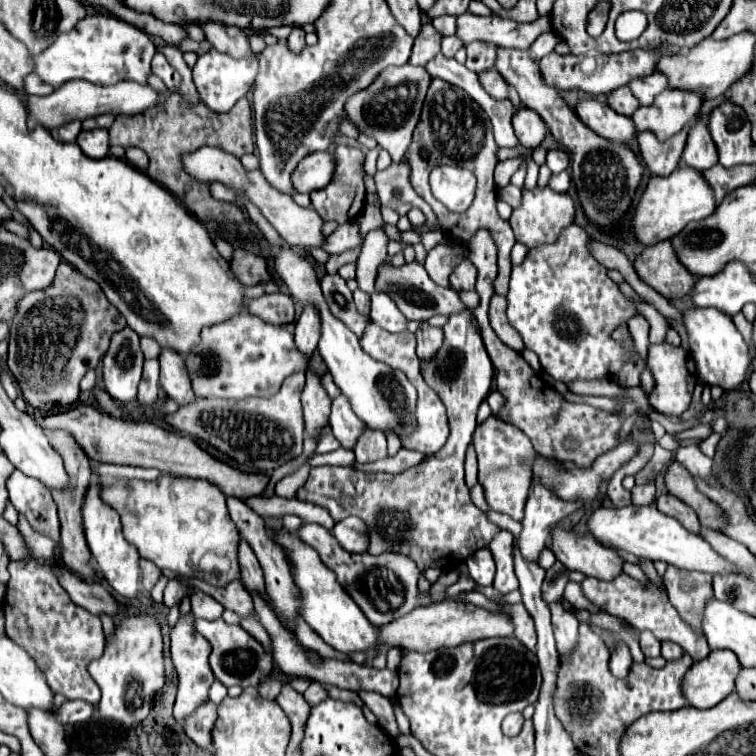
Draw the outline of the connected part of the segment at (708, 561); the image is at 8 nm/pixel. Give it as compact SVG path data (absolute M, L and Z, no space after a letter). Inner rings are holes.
M629 505L621 509L599 507L593 511L589 519L589 529L603 545L633 553L637 557L647 557L651 561L665 561L669 565L675 565L677 569L687 569L687 571L701 571L711 575L743 575L745 579L751 579L749 571L739 569L735 563L721 557L701 535L687 531L677 519L673 519L671 515L663 515L653 505L647 507Z

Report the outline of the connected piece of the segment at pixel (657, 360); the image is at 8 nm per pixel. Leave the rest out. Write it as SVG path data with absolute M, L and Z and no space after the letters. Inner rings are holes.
M669 343L649 345L647 367L651 369L653 379L655 379L655 387L649 393L649 403L653 405L653 409L663 413L663 415L683 415L691 403L693 387L697 381L695 363L693 363L689 351L683 347L673 347Z

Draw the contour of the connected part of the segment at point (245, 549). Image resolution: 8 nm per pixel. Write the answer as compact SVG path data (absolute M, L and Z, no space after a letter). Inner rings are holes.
M243 537L239 539L239 567L243 583L263 595L263 571L259 571L259 561L255 559L251 545Z

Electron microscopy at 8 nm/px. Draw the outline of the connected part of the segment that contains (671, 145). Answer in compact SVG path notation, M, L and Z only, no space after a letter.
M691 125L683 127L677 135L673 135L671 139L665 139L665 141L659 141L653 131L639 133L637 141L639 141L641 157L655 175L669 175L677 169L689 129L691 129Z

